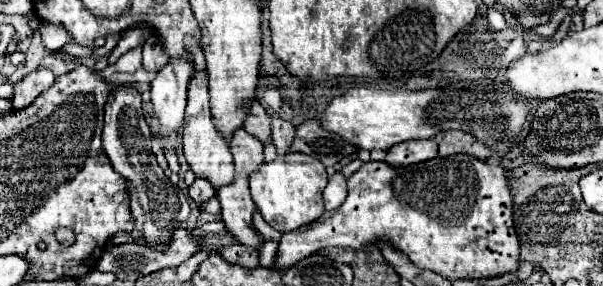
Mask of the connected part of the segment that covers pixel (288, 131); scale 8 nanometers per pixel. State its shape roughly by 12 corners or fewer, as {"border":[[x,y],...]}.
{"border":[[273,117],[273,145],[279,155],[291,151],[295,127]]}

